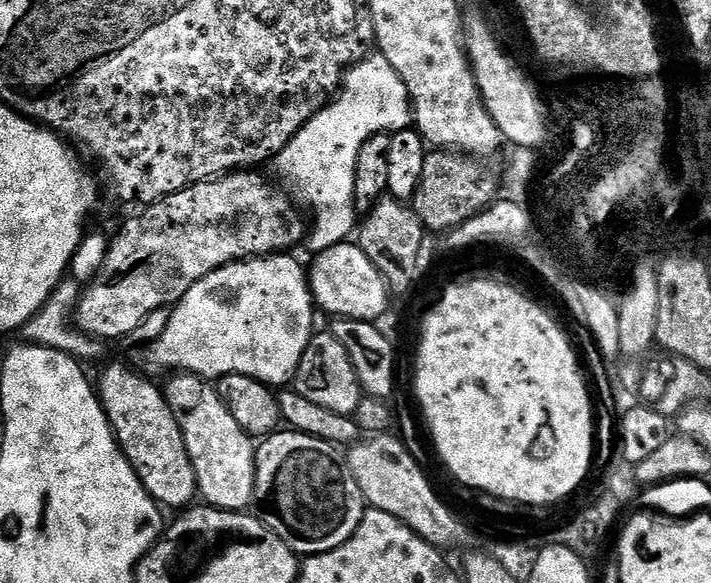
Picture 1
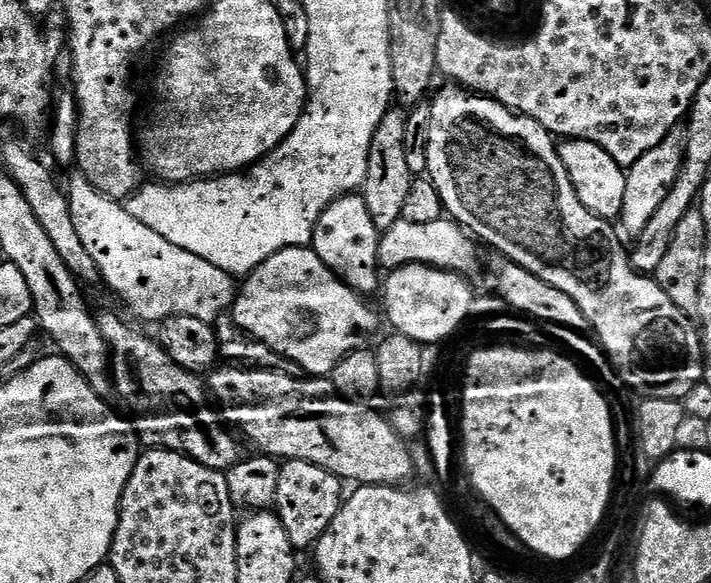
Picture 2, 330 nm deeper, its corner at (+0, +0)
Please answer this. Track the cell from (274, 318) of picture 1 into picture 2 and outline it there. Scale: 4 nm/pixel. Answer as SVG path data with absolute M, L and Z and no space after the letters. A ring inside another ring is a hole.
M305 246L287 248L274 254L271 262L263 265L258 274L245 279L231 304L230 315L232 323L240 331L297 364L301 373L312 378L324 378L332 373L334 366L338 366L346 354L365 347L369 343L367 340L375 334L376 318L366 304L367 301L359 293L342 283L325 266L314 249Z

